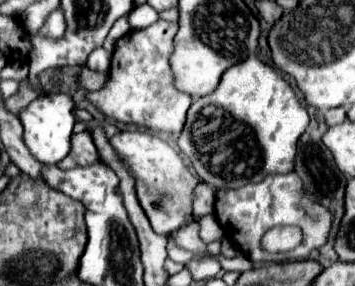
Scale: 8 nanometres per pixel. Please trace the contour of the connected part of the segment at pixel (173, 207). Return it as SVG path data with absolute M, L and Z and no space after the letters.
M140 130L118 132L116 136L110 138L110 144L122 156L124 164L134 176L140 206L144 208L154 232L166 236L168 232L178 230L182 224L186 224L186 220L194 214L192 200L200 180L192 176L192 172L186 168L182 154L166 140Z

